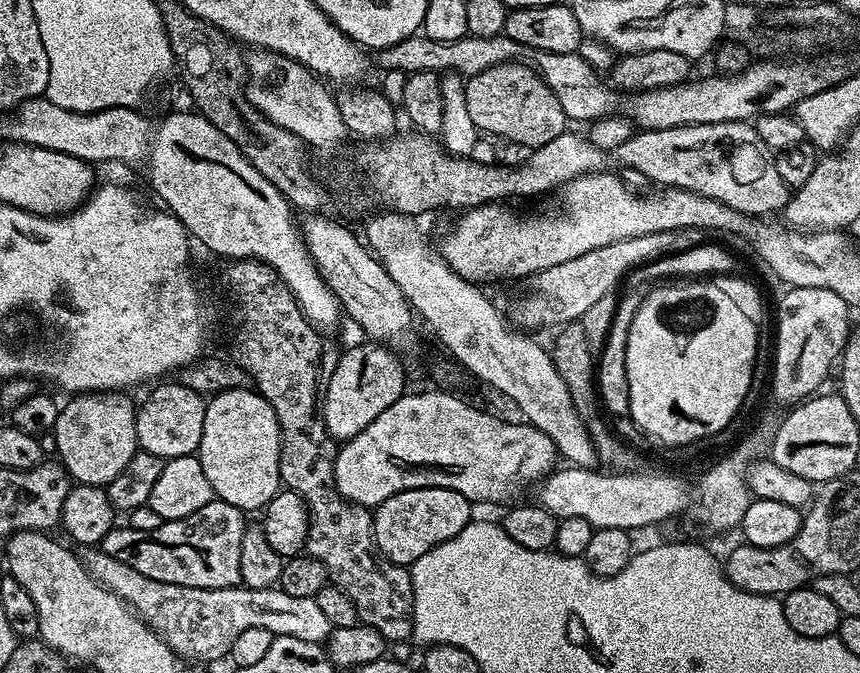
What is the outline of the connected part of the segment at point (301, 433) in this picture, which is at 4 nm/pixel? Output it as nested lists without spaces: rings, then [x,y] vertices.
[[[238,260],[227,265],[228,273],[225,274],[224,280],[228,283],[228,296],[232,299],[232,356],[231,359],[240,369],[250,378],[254,385],[255,391],[266,398],[266,402],[270,402],[270,406],[274,410],[274,414],[278,418],[278,426],[280,427],[280,479],[283,487],[287,491],[298,494],[304,500],[304,505],[308,508],[308,543],[306,545],[307,555],[314,557],[318,562],[322,562],[322,566],[326,566],[328,571],[328,579],[335,587],[342,589],[350,598],[350,602],[354,602],[356,607],[356,619],[359,623],[370,626],[374,630],[378,630],[378,634],[382,634],[385,641],[409,639],[412,636],[412,611],[414,610],[414,590],[412,589],[412,574],[405,565],[392,564],[386,557],[380,555],[376,550],[376,541],[372,538],[372,517],[373,513],[367,508],[363,508],[360,504],[352,504],[349,500],[345,500],[340,495],[340,491],[336,489],[336,479],[334,478],[334,466],[336,465],[336,454],[338,451],[337,441],[333,440],[328,435],[326,426],[324,425],[323,411],[318,410],[318,405],[322,400],[322,376],[320,380],[320,359],[324,356],[324,340],[321,329],[314,327],[304,316],[303,310],[298,306],[296,296],[282,282],[282,278],[277,272],[273,272],[269,264],[263,264],[260,260]]]

